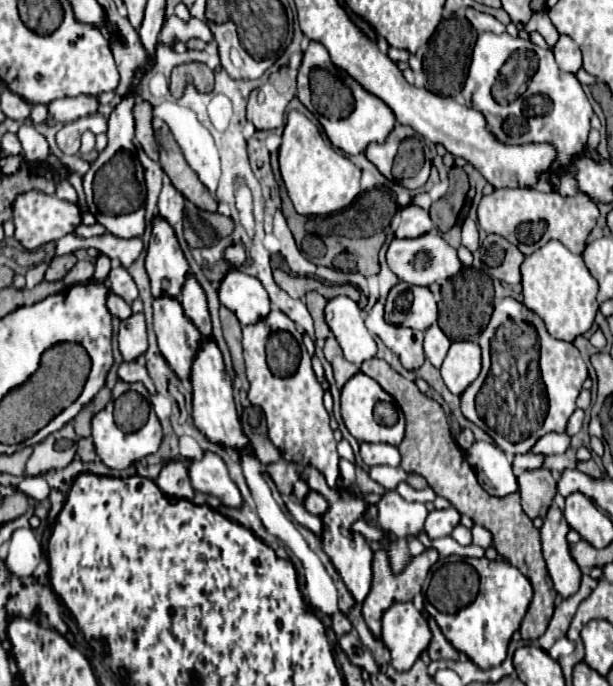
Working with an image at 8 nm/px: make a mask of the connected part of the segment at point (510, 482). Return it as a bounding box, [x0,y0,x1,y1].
[467,441,517,497]

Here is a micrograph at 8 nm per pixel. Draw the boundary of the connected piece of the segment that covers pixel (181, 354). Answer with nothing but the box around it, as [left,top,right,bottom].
[153,295,201,379]

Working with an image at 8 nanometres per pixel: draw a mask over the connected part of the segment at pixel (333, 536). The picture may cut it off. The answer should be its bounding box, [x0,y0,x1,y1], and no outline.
[301,467,373,603]

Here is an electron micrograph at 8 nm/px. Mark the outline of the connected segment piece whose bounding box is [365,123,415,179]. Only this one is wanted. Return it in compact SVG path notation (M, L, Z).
M397 123L395 129L393 129L393 133L389 135L387 143L383 143L383 145L371 143L371 145L367 147L365 155L367 155L367 159L369 159L387 179L393 179L393 177L391 177L391 165L393 165L393 159L395 159L395 155L397 155L397 149L399 149L401 141L405 141L407 137L413 137L413 135L415 135L415 131L413 131L411 127L403 127L403 125Z

